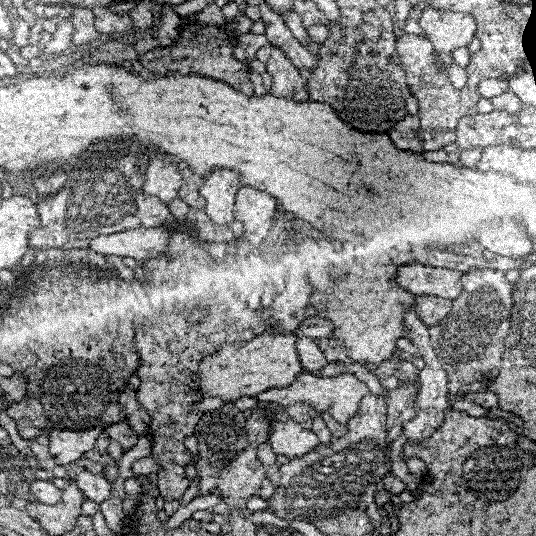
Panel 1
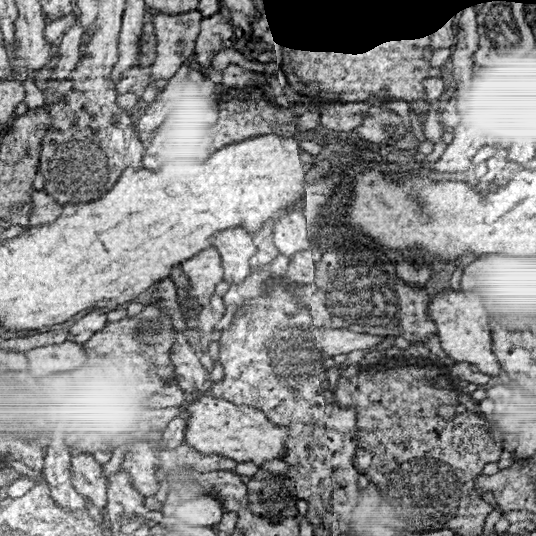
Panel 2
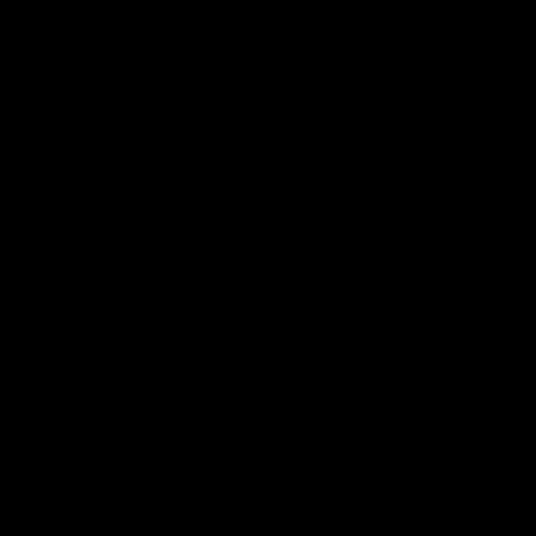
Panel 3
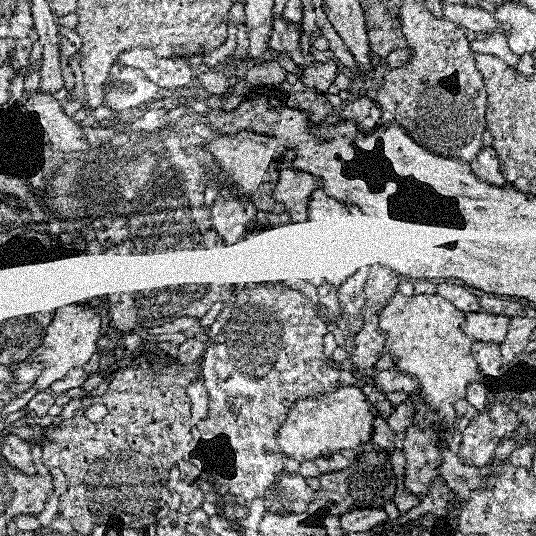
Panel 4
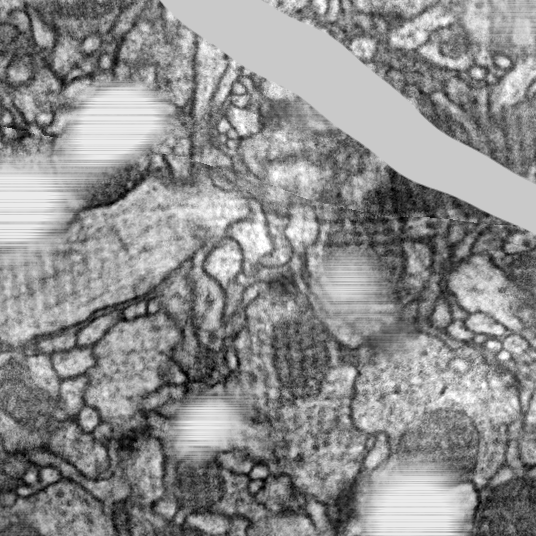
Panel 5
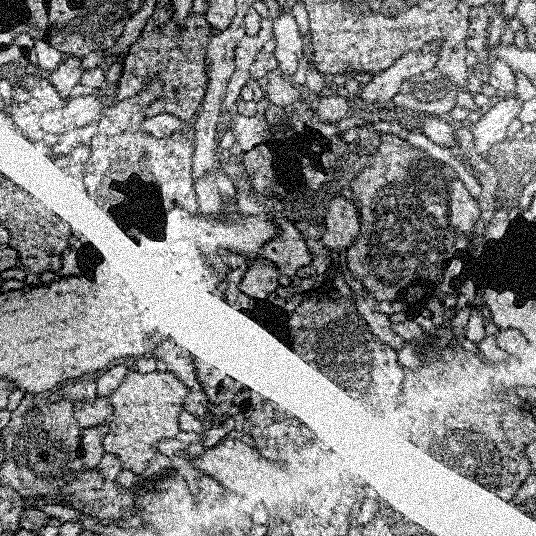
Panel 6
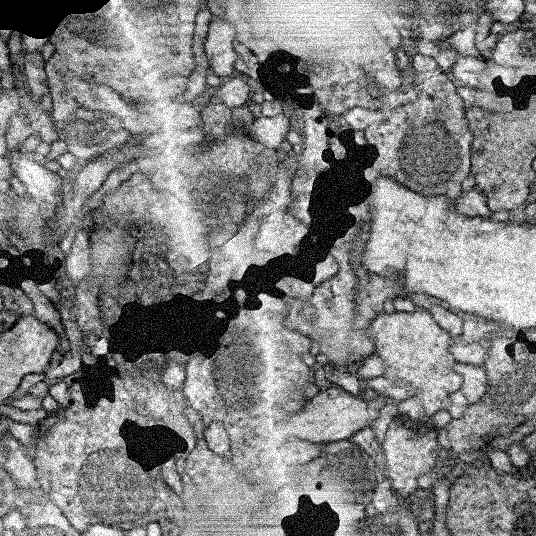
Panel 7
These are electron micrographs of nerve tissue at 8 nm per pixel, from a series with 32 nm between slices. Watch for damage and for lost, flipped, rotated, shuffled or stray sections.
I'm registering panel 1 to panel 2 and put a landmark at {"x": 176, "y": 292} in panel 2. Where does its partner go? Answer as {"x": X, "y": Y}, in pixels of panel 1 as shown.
{"x": 282, "y": 229}

